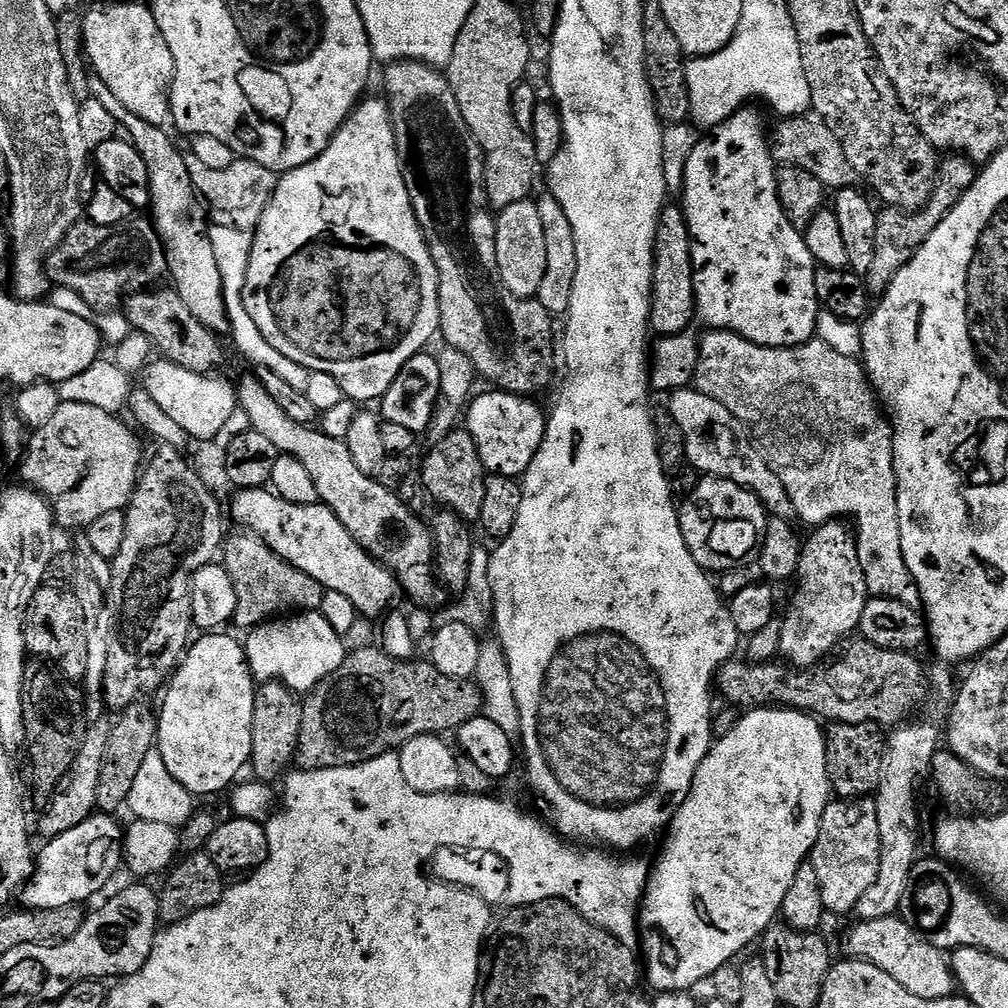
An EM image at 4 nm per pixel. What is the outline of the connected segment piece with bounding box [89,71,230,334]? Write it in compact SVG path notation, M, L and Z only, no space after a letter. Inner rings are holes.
M89 71L89 94L91 100L100 103L112 115L116 125L128 131L127 139L136 147L138 154L142 154L142 162L146 162L150 178L150 216L168 259L167 275L170 280L172 276L176 283L174 291L180 303L211 332L227 333L230 325L224 305L222 274L218 271L214 246L210 243L210 212L202 199L202 192L200 196L192 181L192 172L188 169L189 157L180 153L179 146L172 141L173 133L167 127L159 128L154 126L154 122L146 122L146 118L138 118L138 114L133 114L93 71Z

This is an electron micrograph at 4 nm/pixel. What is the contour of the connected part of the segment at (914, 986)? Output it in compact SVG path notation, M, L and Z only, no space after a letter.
M899 915L856 922L848 936L847 955L870 962L878 966L878 970L886 970L894 982L906 986L906 990L918 998L941 1000L953 995L958 988L945 949L930 946L930 942L923 940Z

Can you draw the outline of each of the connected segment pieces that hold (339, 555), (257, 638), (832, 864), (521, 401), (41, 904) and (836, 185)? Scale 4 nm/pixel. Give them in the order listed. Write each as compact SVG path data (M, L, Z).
M267 487L241 488L235 495L232 516L244 527L241 529L259 536L266 546L270 546L270 550L274 550L274 554L290 562L290 566L302 570L302 574L310 574L310 578L327 591L350 598L361 617L380 618L393 607L392 599L398 596L398 585L392 571L382 567L354 542L350 530L338 522L327 504L286 502Z
M319 610L273 619L251 629L247 636L248 640L243 641L244 653L253 677L260 682L278 680L297 694L307 694L318 687L342 666L346 655L345 637L337 634Z
M836 798L829 802L822 814L818 842L812 848L810 863L814 866L814 874L818 874L825 913L851 913L862 894L874 886L874 878L878 878L880 869L880 835L875 799Z
M499 390L488 391L492 392L471 397L466 408L466 431L474 438L474 446L478 446L485 473L494 476L523 477L530 462L534 462L534 454L538 454L538 446L542 446L544 441L548 425L545 409L540 409L535 404L537 401L527 396Z
M93 814L82 826L66 830L58 838L47 841L38 852L32 879L22 889L24 908L54 910L62 906L83 905L83 900L96 896L122 868L124 858L124 828L108 814Z
M803 115L789 116L779 121L780 125L777 126L776 133L771 133L770 136L773 160L780 166L807 170L809 174L814 174L814 178L824 183L825 189L839 190L853 187L858 177L842 142L838 142L836 135L824 125L823 120L808 119L807 115Z

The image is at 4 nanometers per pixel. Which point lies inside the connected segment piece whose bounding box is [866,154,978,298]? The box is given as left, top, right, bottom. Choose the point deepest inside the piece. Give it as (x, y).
(898, 238)

